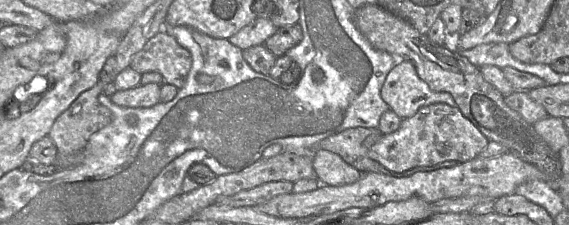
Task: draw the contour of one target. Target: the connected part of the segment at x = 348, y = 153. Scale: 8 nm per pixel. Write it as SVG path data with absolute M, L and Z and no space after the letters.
M350 128L320 141L312 151L328 150L341 156L349 165L361 173L382 173L394 177L406 177L415 172L429 172L451 168L462 162L445 161L433 165L415 167L402 173L394 173L372 159L370 148L382 137L377 128Z

